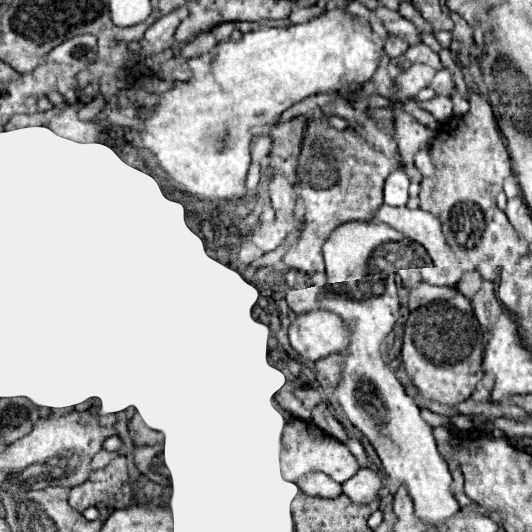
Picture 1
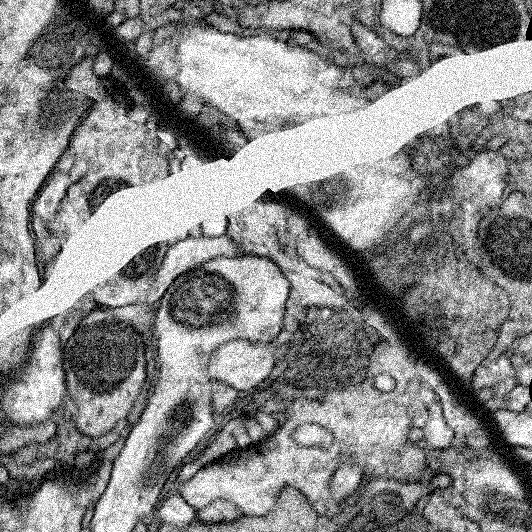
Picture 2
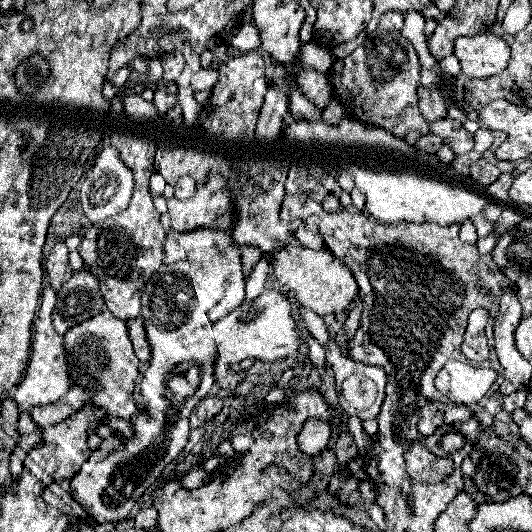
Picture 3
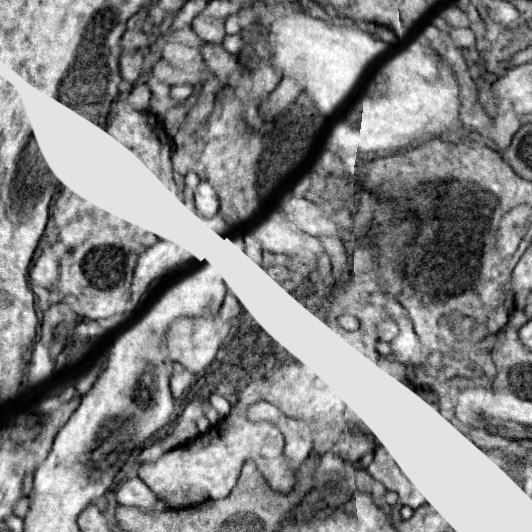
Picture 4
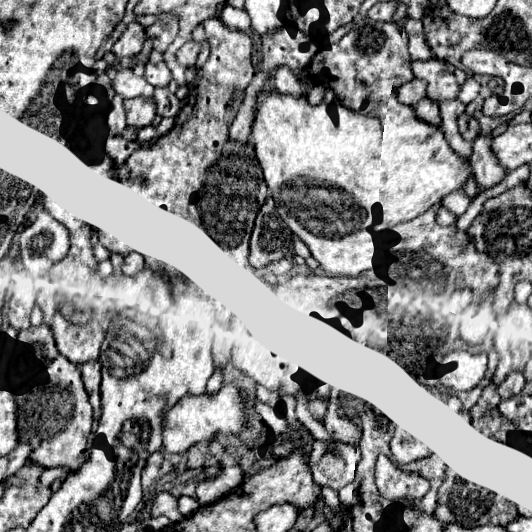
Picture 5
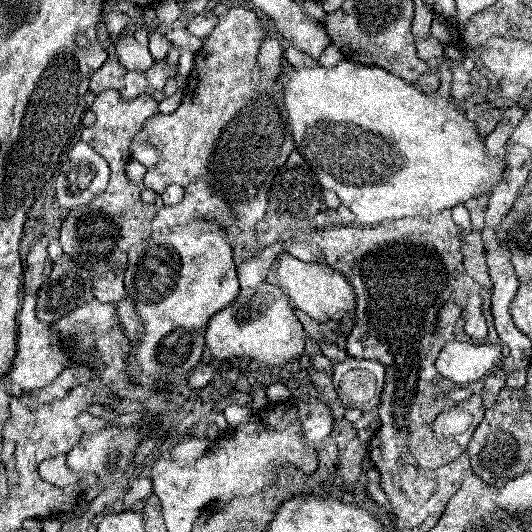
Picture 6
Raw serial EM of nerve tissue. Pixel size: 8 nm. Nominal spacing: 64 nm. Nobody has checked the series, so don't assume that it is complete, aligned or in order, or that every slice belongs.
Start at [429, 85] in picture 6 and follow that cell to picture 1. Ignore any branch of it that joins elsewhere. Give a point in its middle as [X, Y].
[175, 69]

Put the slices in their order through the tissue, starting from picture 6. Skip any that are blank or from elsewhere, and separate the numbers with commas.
6, 3, 5, 4, 2, 1

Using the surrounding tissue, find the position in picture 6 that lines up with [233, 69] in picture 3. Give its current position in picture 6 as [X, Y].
[226, 18]

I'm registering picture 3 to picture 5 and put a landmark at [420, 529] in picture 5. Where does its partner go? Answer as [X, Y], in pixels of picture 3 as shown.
[445, 502]

